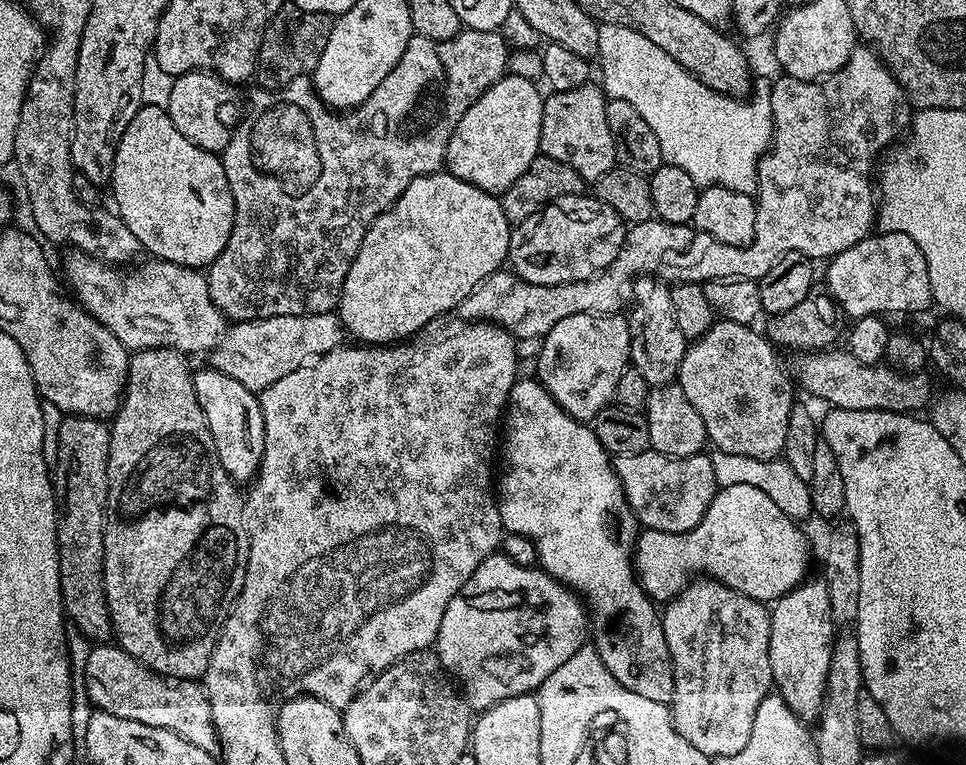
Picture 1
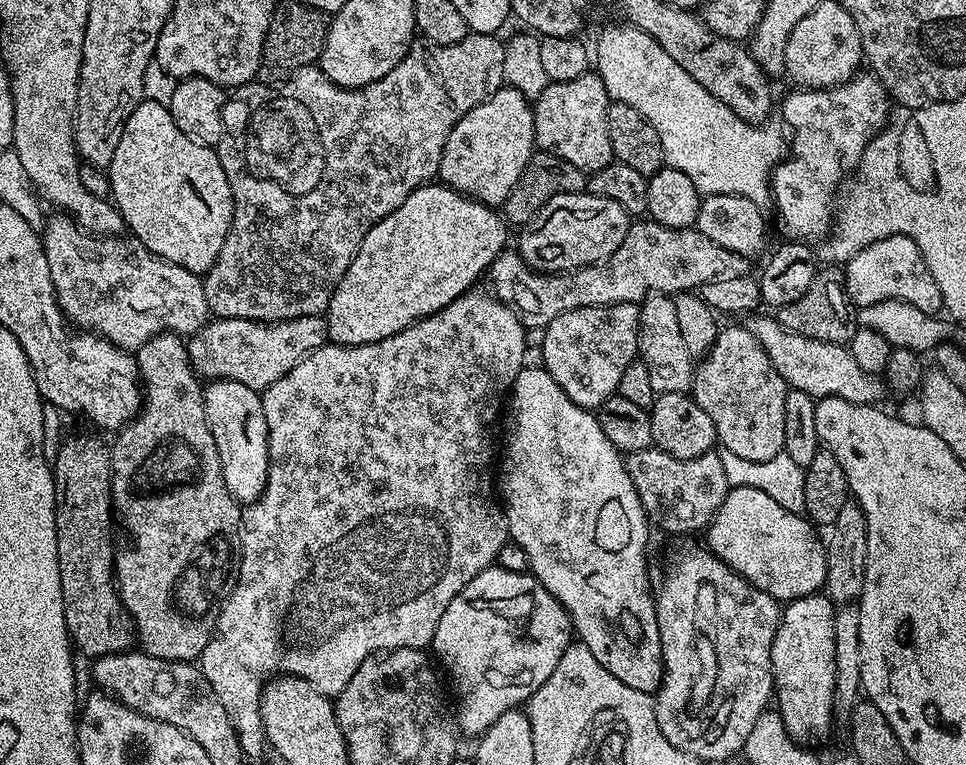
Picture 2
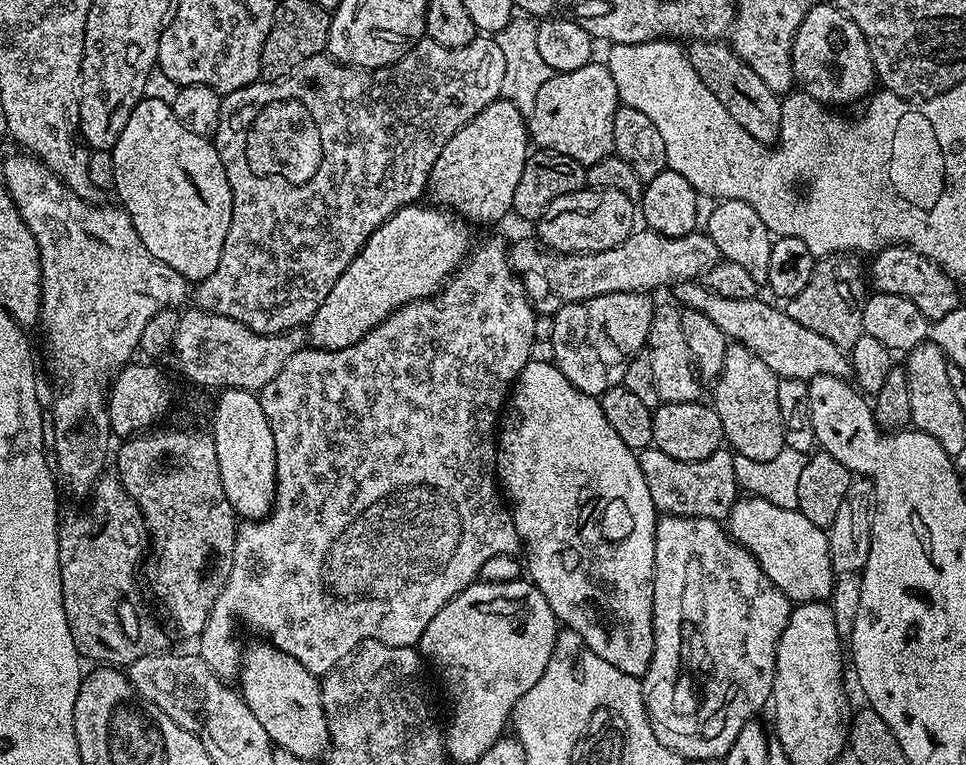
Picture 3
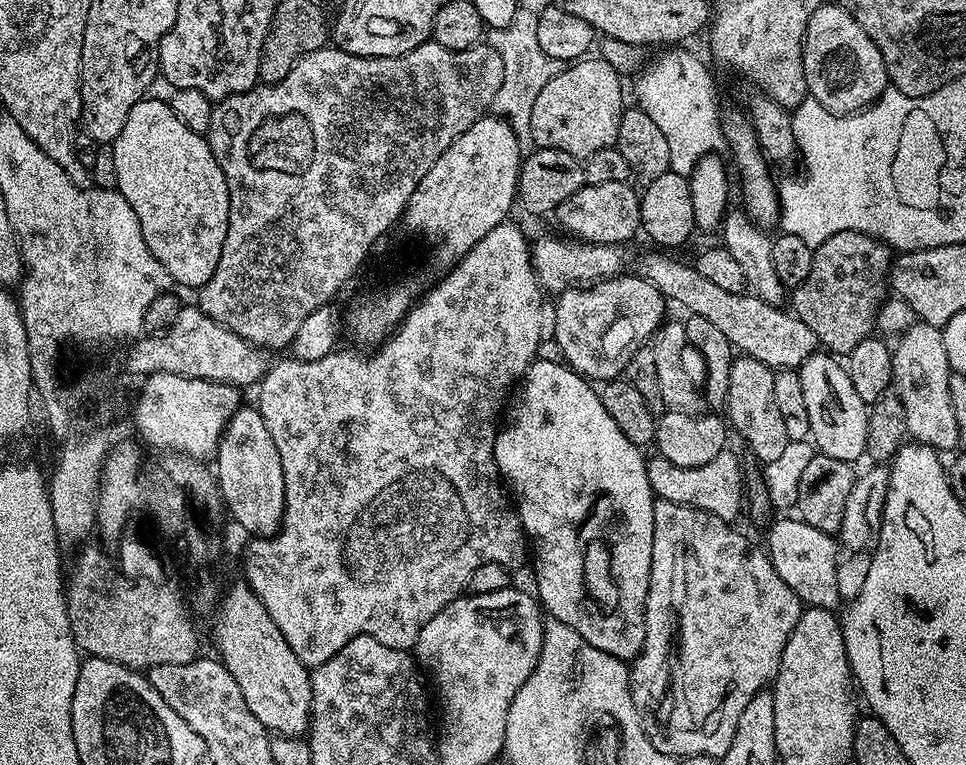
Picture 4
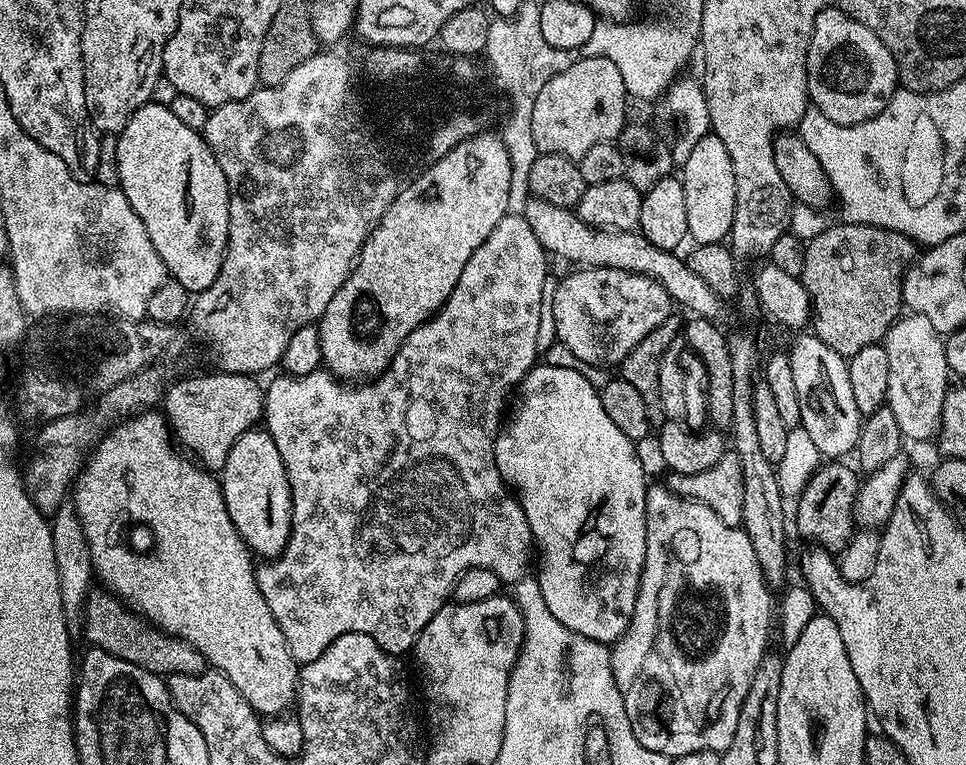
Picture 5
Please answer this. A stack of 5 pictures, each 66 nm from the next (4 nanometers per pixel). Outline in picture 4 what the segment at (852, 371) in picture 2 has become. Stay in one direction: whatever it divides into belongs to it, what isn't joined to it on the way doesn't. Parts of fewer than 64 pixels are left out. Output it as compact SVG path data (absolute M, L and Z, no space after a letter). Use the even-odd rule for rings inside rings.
M653 252L645 254L638 264L638 275L649 280L657 288L665 301L685 308L685 313L708 319L717 330L722 330L737 353L753 356L767 368L799 369L817 351L818 345L814 330L806 326L791 311L783 307L767 304L751 294L730 294L730 290L721 290L715 282L702 278L691 263L682 264L678 260L670 260L669 255Z

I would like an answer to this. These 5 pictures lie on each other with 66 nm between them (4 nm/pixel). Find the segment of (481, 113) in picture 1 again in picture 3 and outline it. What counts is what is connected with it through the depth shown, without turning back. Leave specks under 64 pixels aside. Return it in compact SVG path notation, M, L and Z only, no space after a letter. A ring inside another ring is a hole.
M495 100L493 104L486 106L486 110L482 110L482 114L462 126L458 134L454 134L454 138L446 142L446 146L442 146L442 154L438 154L438 162L434 162L430 170L426 189L427 195L432 195L431 203L455 212L473 225L498 223L504 215L512 212L514 190L518 186L518 178L522 178L522 166L526 166L530 155L529 149L524 147L529 147L529 144L525 113L520 112L518 106L514 106L509 100Z

